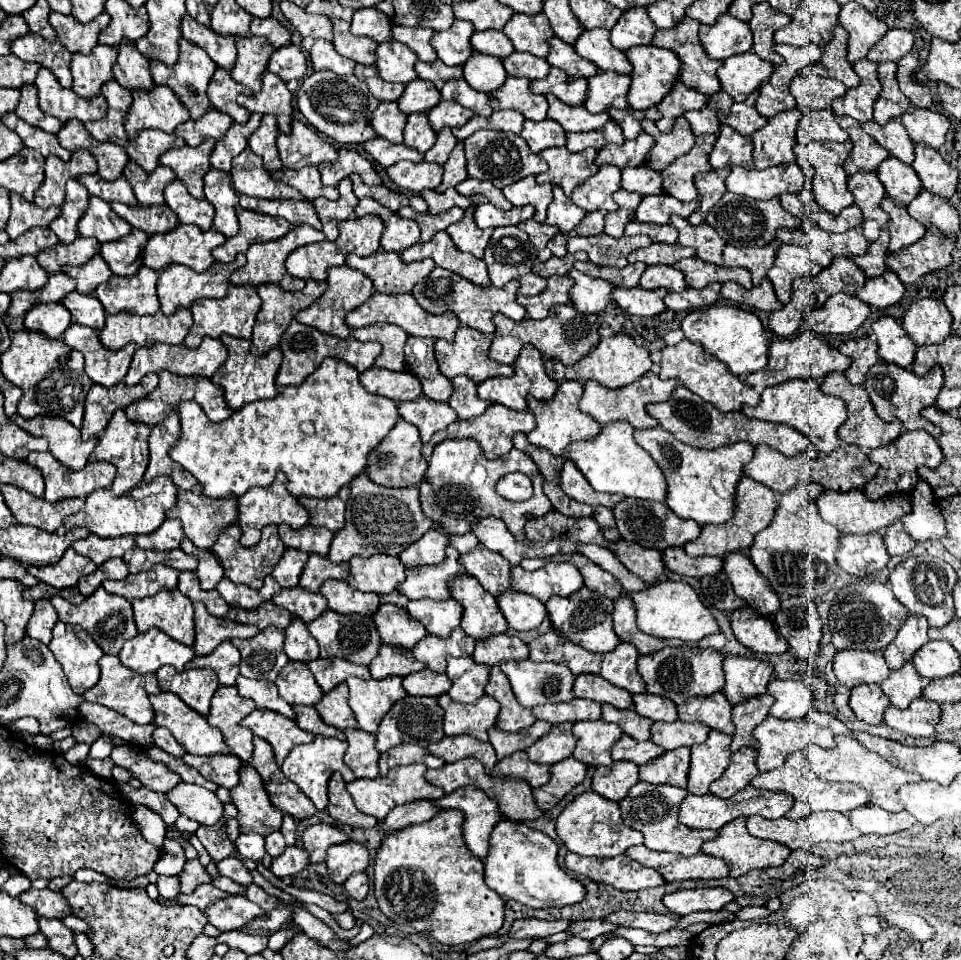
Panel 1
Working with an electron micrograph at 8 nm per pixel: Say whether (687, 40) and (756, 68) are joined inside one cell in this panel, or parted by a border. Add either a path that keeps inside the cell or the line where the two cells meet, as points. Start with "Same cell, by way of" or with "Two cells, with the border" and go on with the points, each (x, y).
Two cells, with the border (721, 90), (720, 80), (716, 75), (716, 71), (722, 66), (723, 62)

